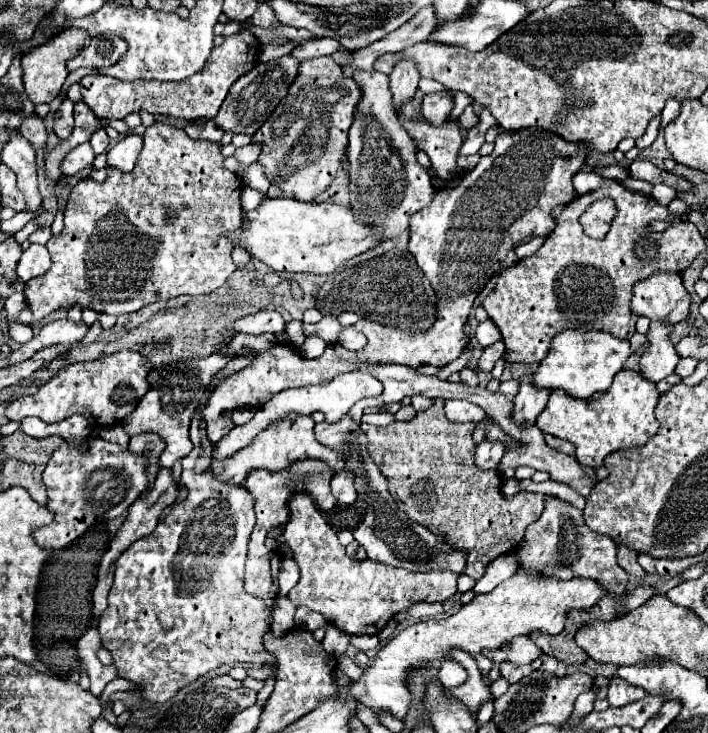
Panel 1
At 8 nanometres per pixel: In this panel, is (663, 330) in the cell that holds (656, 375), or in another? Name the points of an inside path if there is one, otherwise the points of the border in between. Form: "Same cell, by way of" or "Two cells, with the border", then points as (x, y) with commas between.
Same cell, by way of (660, 363)

